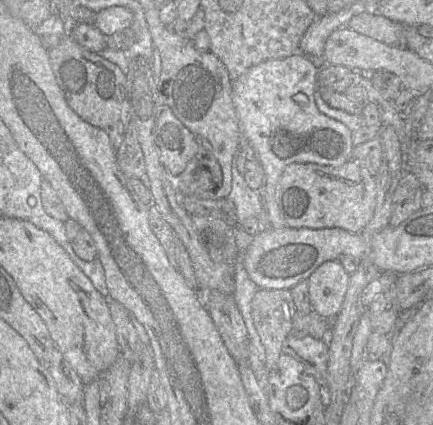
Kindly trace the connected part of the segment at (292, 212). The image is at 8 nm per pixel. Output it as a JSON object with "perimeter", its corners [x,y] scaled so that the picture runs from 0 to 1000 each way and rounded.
{"perimeter":[[[811,374],[788,391],[674,384],[658,395],[644,424],[637,473],[670,536],[788,536],[829,548],[864,504],[866,419]]]}

